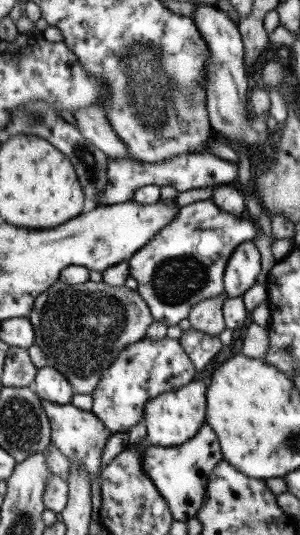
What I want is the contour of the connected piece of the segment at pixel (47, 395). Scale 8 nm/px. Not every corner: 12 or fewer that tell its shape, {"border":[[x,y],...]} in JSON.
{"border":[[47,365],[36,368],[33,392],[40,399],[69,404],[71,384]]}

